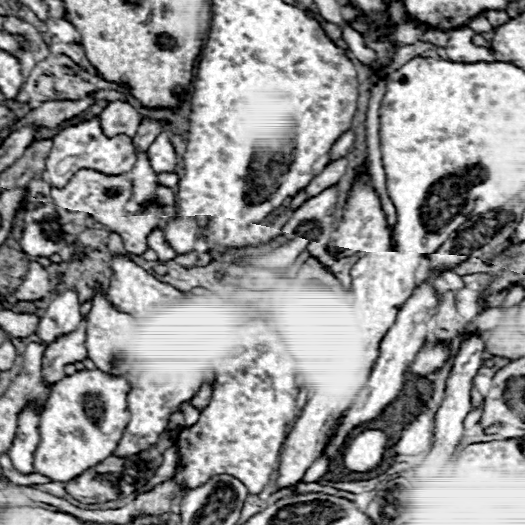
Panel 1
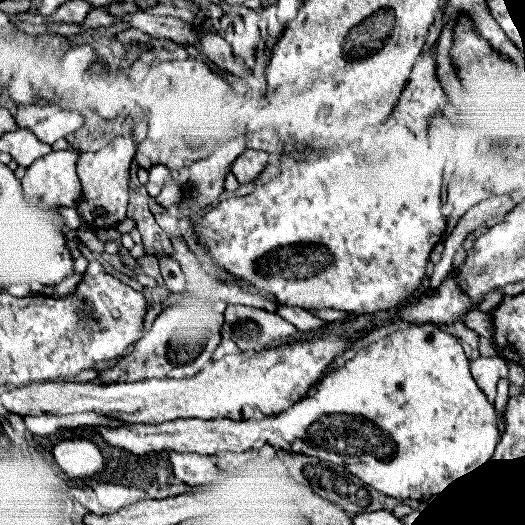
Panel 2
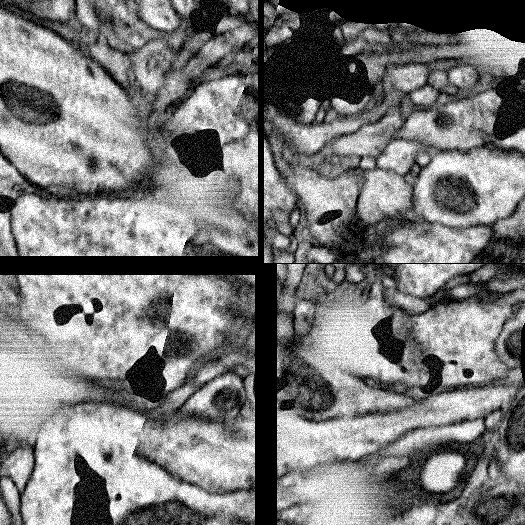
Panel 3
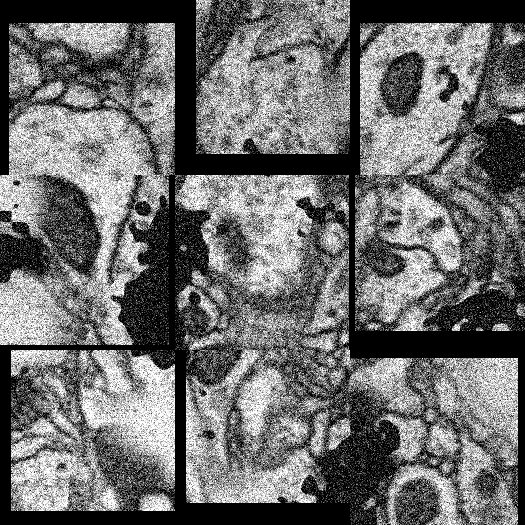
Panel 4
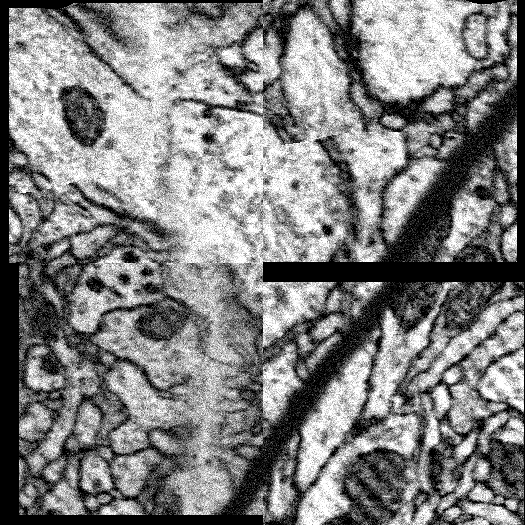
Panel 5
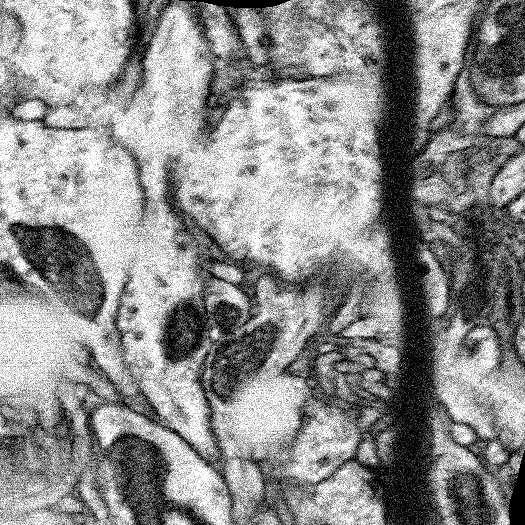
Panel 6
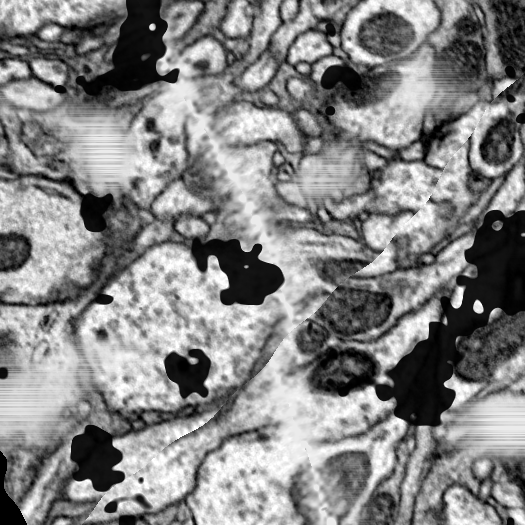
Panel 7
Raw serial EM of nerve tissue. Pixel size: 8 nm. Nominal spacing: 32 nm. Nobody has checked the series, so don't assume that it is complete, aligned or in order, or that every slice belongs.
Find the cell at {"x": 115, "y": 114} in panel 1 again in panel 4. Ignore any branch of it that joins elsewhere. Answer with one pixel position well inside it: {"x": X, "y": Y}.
{"x": 335, "y": 297}

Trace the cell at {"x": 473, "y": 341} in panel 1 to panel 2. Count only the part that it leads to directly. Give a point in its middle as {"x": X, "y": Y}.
{"x": 147, "y": 515}

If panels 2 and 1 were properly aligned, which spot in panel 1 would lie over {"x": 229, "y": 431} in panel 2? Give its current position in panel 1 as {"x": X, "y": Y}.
{"x": 418, "y": 306}

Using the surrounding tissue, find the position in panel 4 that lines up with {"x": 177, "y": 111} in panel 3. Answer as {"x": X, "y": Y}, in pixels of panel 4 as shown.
{"x": 415, "y": 189}

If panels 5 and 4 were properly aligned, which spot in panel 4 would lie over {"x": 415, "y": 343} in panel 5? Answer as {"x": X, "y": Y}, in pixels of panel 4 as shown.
{"x": 77, "y": 285}

